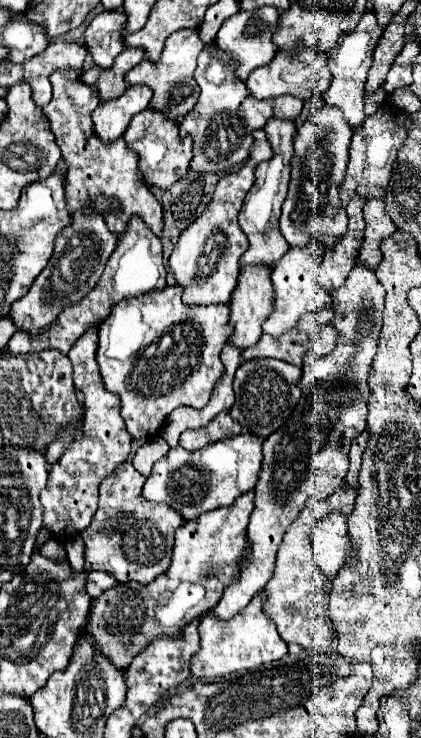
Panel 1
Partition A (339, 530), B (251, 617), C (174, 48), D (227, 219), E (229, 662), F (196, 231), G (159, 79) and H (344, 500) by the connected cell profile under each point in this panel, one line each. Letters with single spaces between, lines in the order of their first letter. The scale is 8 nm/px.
A
B E
C G
D F
H

